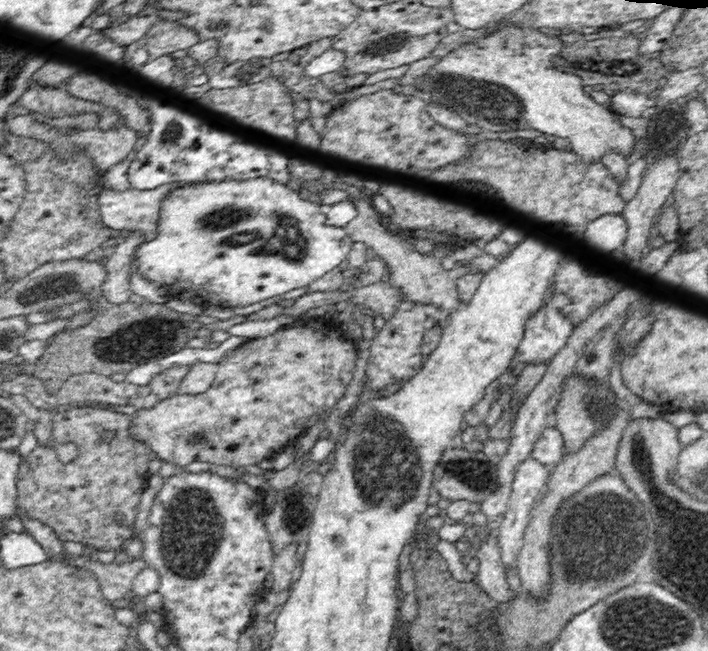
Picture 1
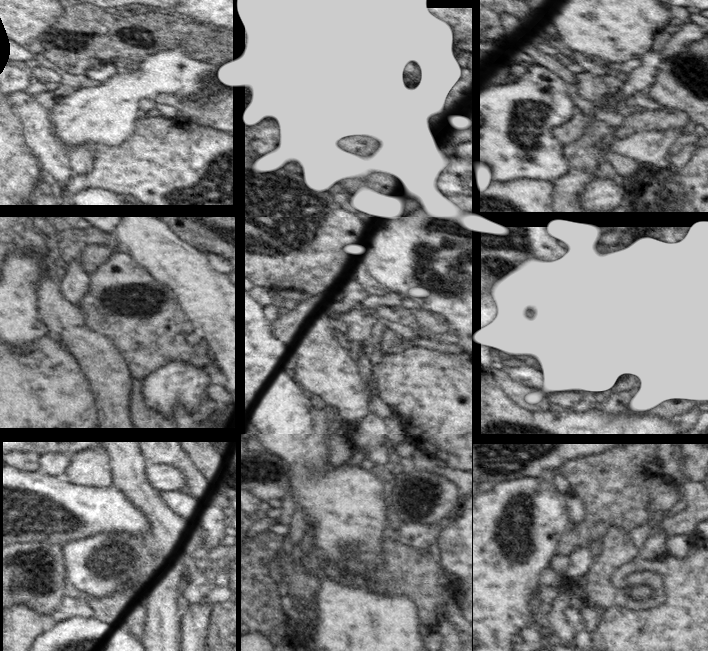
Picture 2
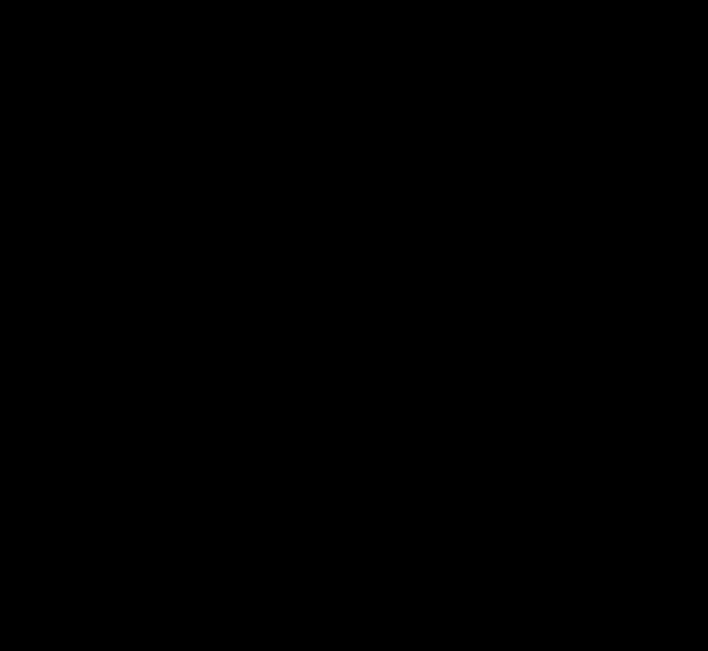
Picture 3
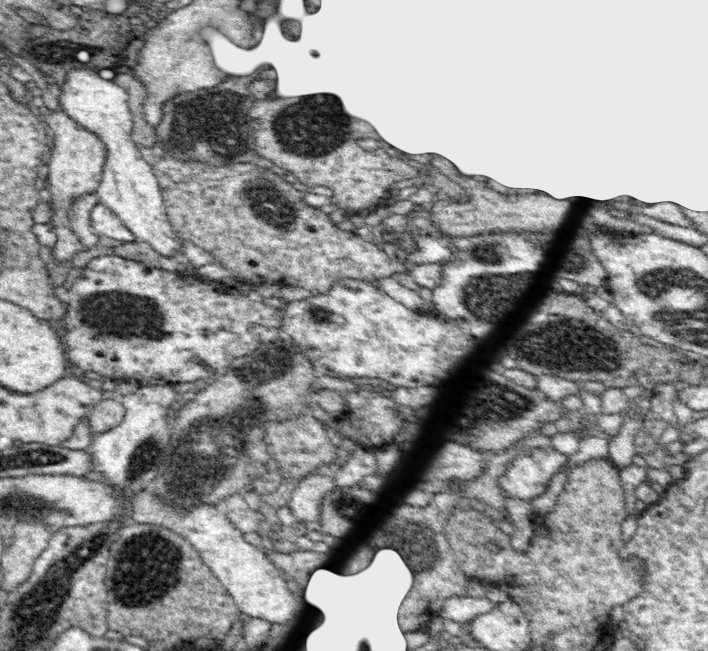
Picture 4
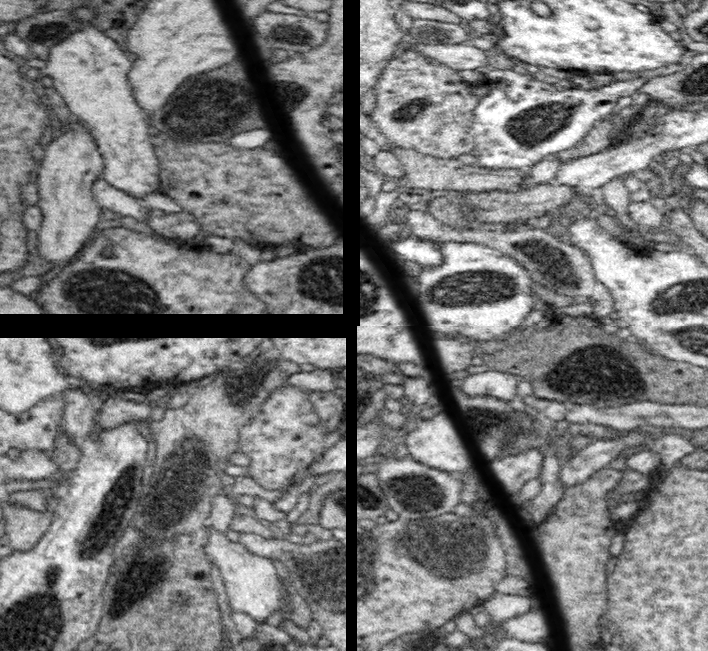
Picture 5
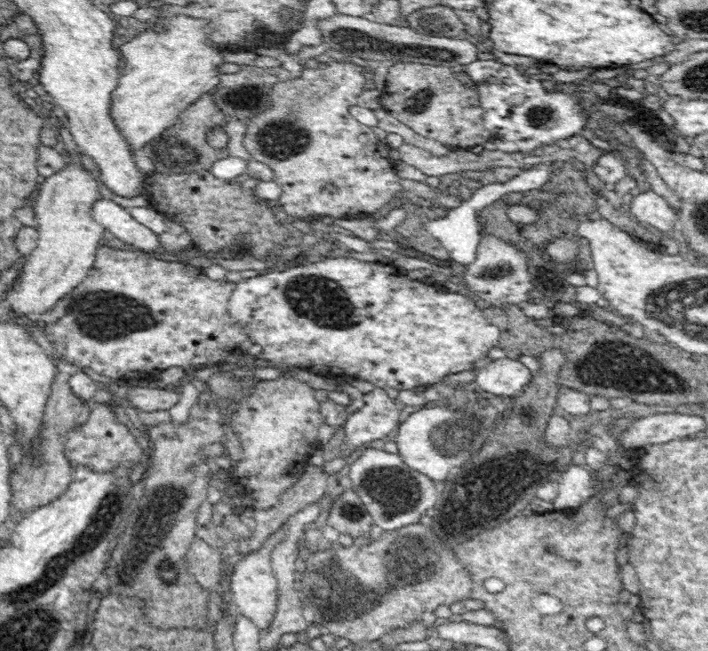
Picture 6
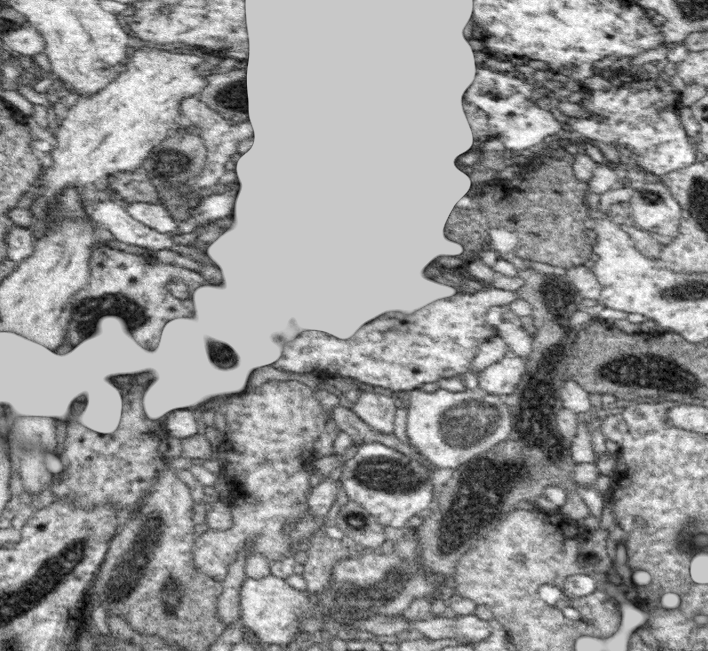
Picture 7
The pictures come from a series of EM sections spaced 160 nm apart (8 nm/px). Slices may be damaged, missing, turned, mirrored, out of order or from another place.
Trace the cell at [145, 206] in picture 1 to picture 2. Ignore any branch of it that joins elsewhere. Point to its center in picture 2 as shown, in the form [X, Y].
[602, 194]

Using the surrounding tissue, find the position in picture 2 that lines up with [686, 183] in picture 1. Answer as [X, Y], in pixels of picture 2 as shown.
[15, 150]

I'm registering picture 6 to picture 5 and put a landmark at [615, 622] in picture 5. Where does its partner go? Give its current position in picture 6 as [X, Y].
[638, 610]

